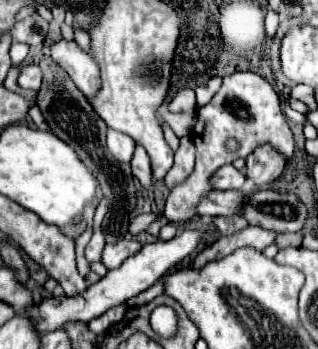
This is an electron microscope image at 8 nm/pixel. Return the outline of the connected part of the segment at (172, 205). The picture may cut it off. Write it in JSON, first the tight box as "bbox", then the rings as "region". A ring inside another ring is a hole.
{"bbox":[164,71,294,223],"region":[[[250,71],[224,77],[222,87],[212,97],[212,101],[198,109],[196,125],[192,129],[192,141],[196,145],[196,167],[186,181],[174,185],[170,197],[166,199],[164,217],[172,223],[190,221],[192,217],[196,217],[194,205],[198,203],[202,193],[210,191],[208,179],[218,167],[228,165],[234,159],[246,159],[258,145],[270,145],[286,159],[294,155],[294,137],[286,123],[286,117],[282,115],[278,93],[266,79]],[[228,139],[236,139],[240,147],[234,151],[228,149]]]}

